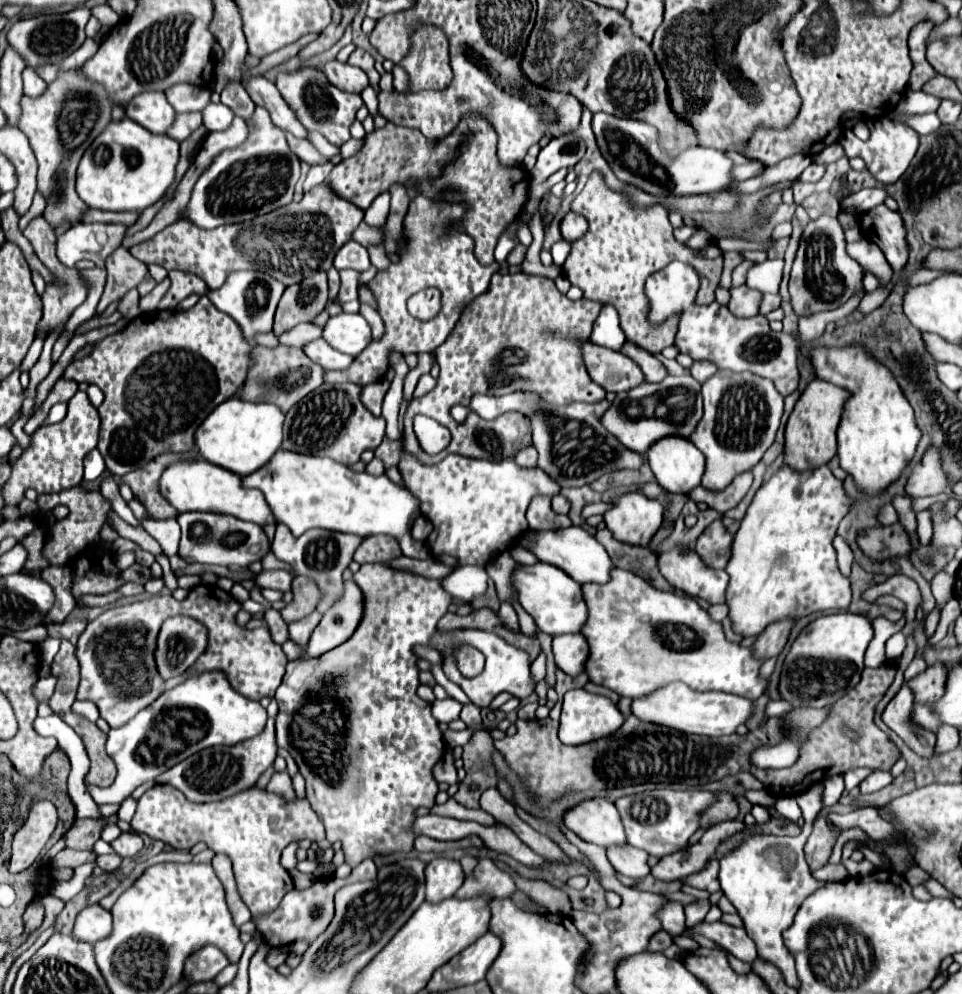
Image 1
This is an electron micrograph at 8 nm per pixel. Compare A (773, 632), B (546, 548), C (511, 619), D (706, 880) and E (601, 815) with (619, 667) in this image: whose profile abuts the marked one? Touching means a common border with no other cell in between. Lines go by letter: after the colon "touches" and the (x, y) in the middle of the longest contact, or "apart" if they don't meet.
A: touches (756, 655)
B: touches (600, 583)
C: apart
D: apart
E: apart

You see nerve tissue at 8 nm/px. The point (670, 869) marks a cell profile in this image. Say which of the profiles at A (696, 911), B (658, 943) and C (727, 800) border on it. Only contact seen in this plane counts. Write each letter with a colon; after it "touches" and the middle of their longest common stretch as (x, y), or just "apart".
A: apart
B: apart
C: touches (720, 821)

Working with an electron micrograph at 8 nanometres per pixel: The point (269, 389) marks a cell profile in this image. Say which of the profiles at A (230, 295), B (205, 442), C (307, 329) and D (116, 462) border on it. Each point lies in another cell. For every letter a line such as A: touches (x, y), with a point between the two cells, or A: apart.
A: touches (253, 356)
B: touches (262, 402)
C: touches (291, 346)
D: touches (244, 381)

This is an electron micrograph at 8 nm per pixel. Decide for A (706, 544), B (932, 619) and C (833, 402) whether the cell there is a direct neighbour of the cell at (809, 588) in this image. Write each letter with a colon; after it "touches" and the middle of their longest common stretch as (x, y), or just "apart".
A: touches (731, 551)
B: apart
C: touches (803, 470)

